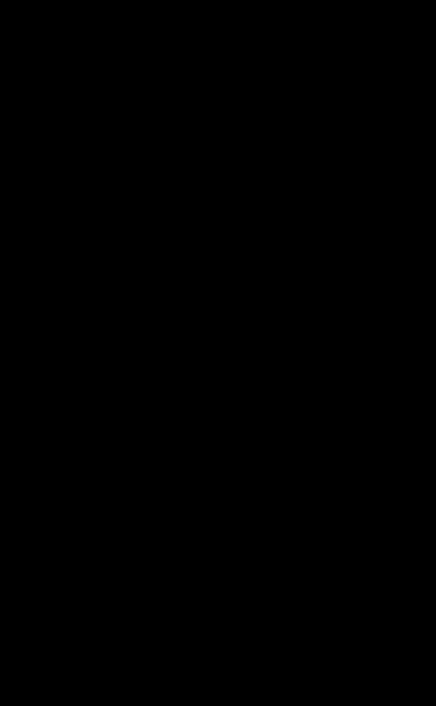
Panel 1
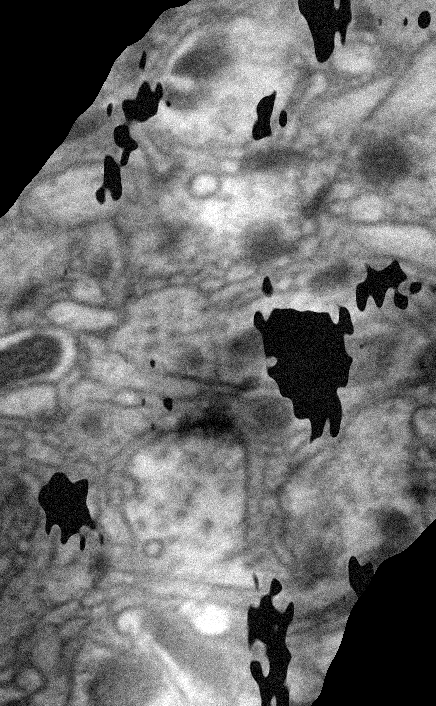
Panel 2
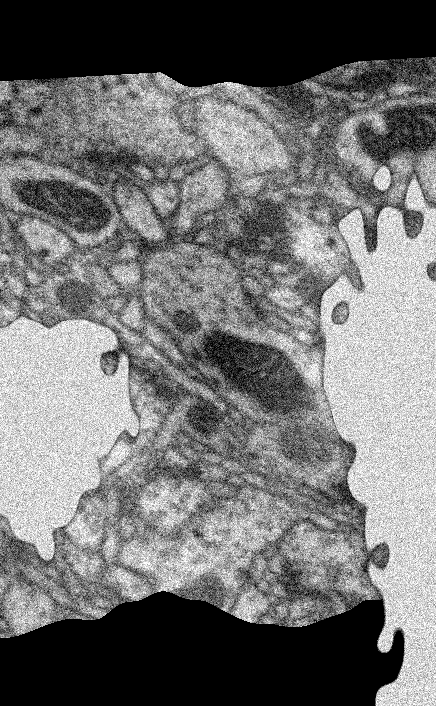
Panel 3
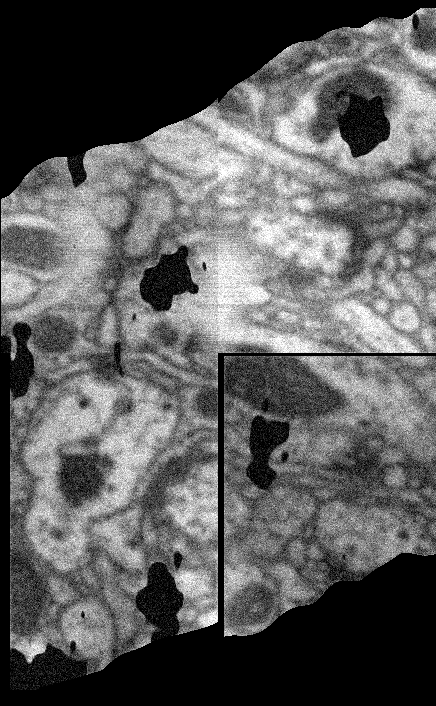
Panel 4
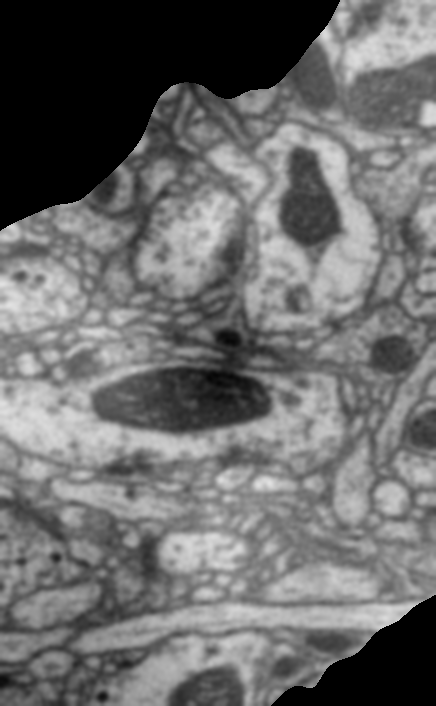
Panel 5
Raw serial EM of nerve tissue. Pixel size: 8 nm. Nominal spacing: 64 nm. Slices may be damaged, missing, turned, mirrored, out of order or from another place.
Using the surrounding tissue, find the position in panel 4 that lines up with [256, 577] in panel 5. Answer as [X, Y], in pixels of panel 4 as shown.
[267, 194]

